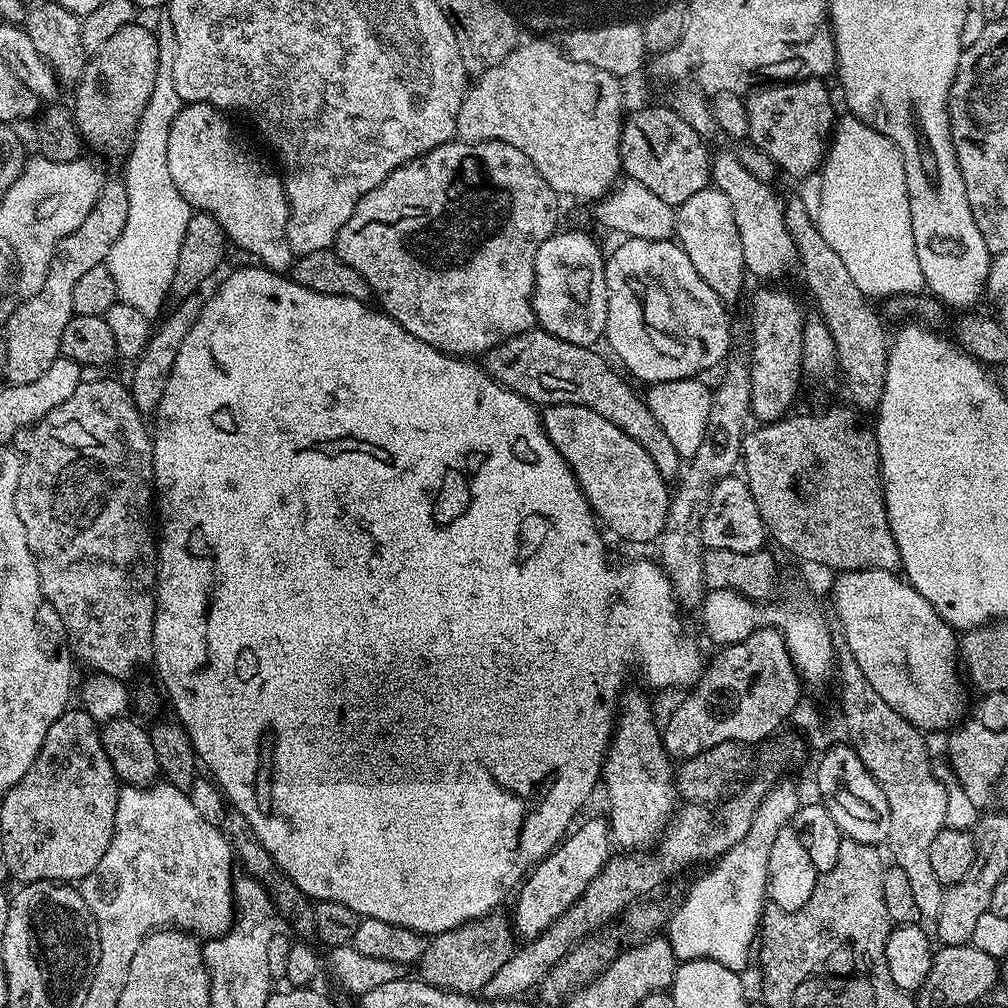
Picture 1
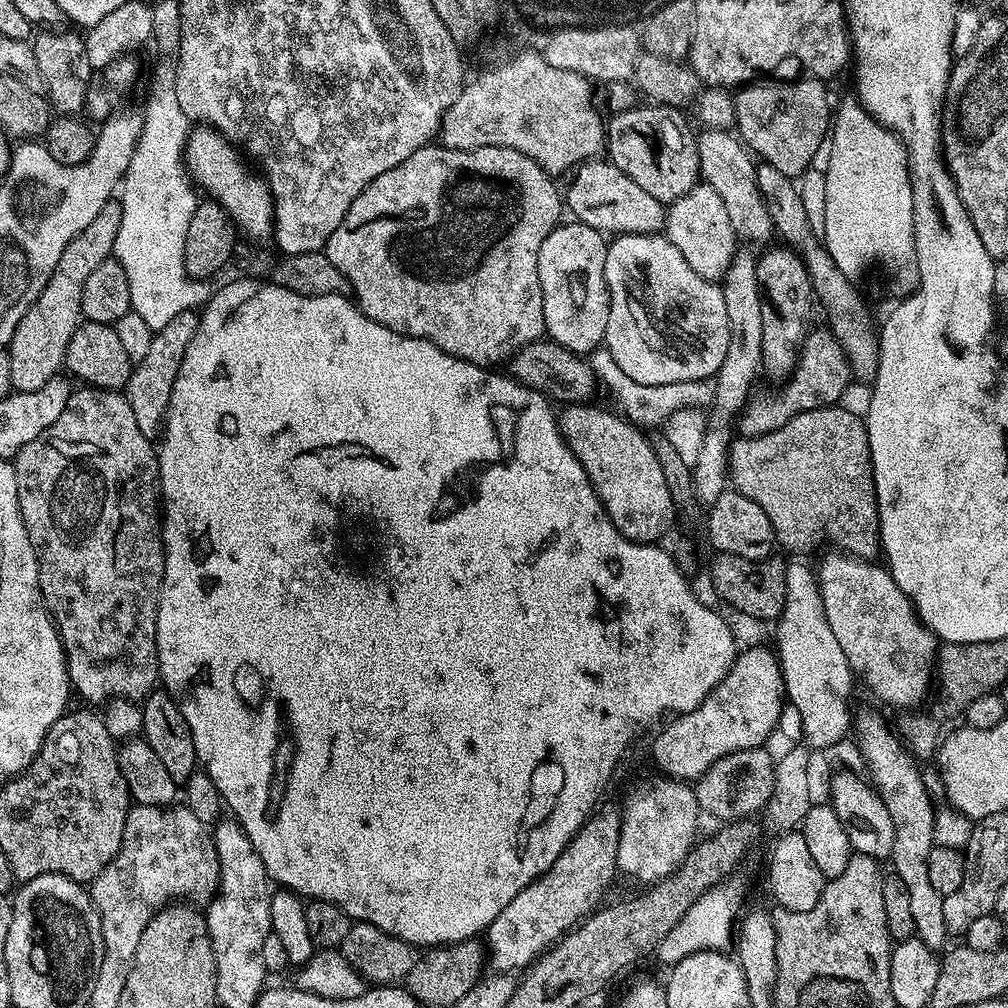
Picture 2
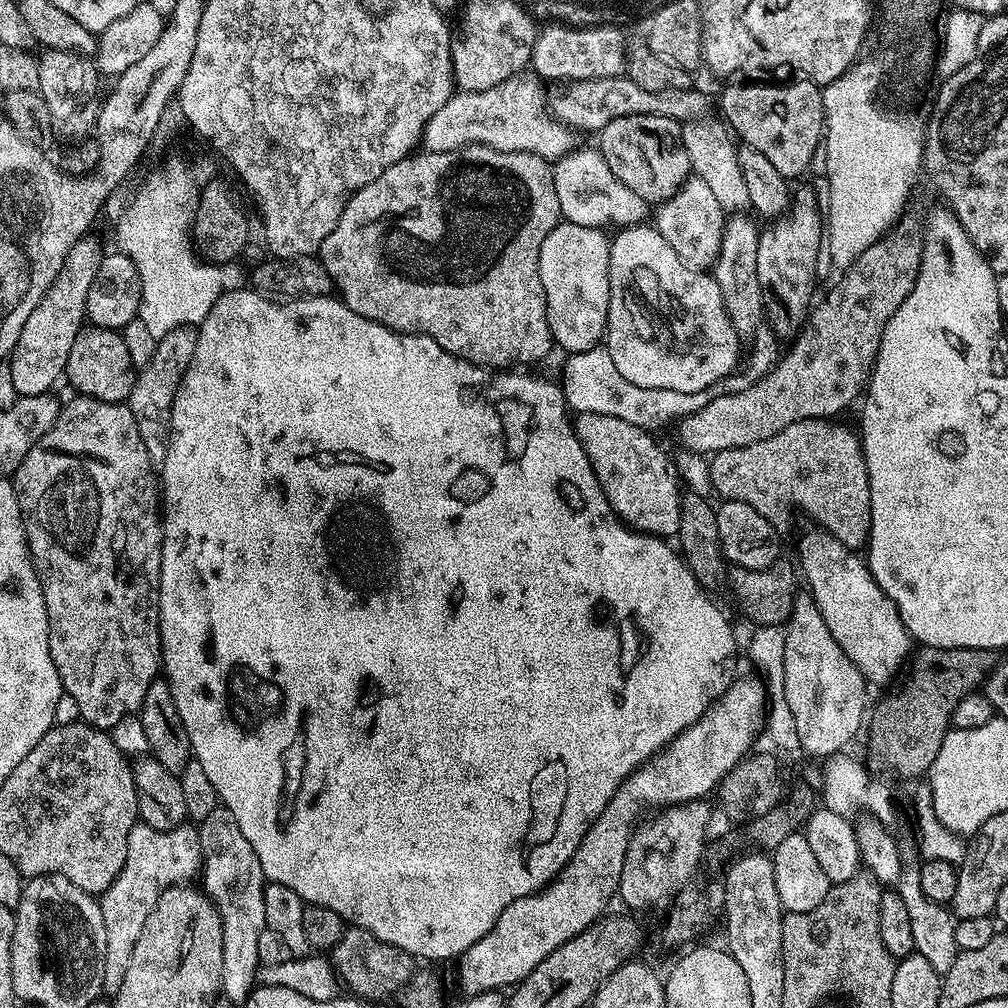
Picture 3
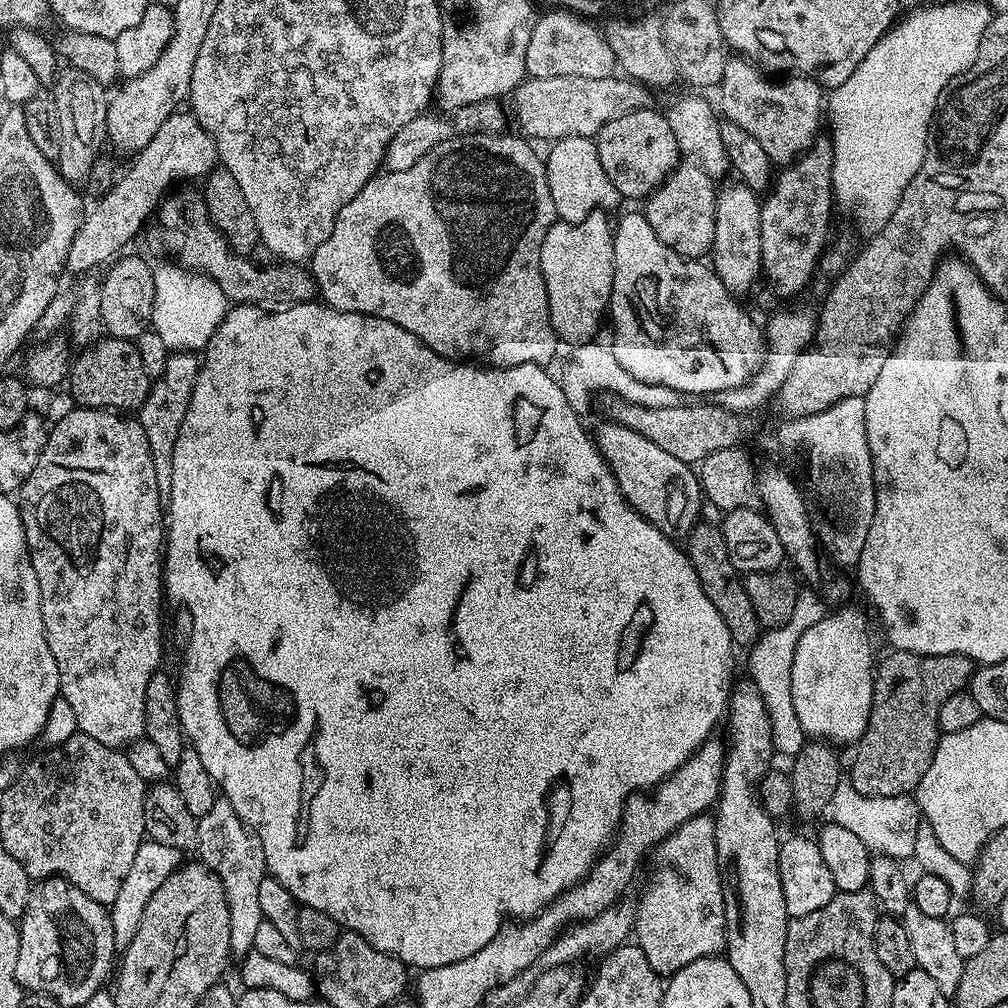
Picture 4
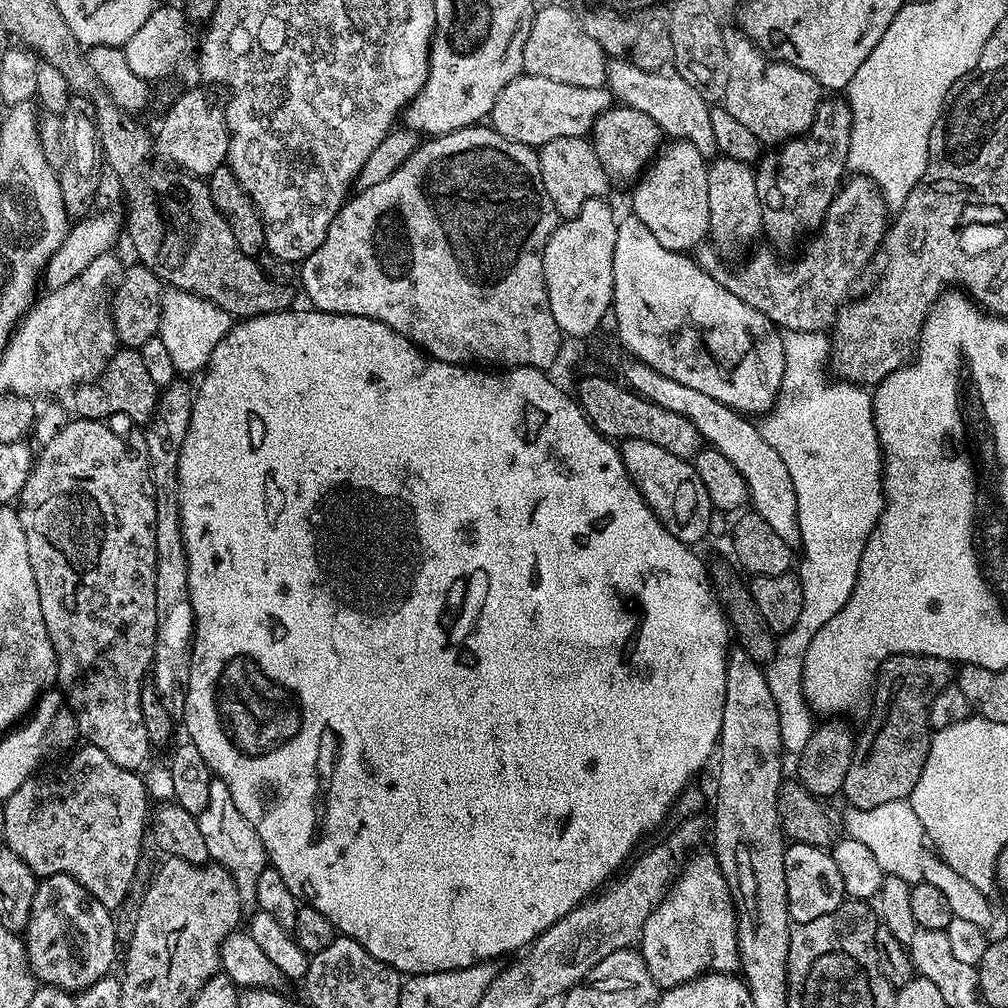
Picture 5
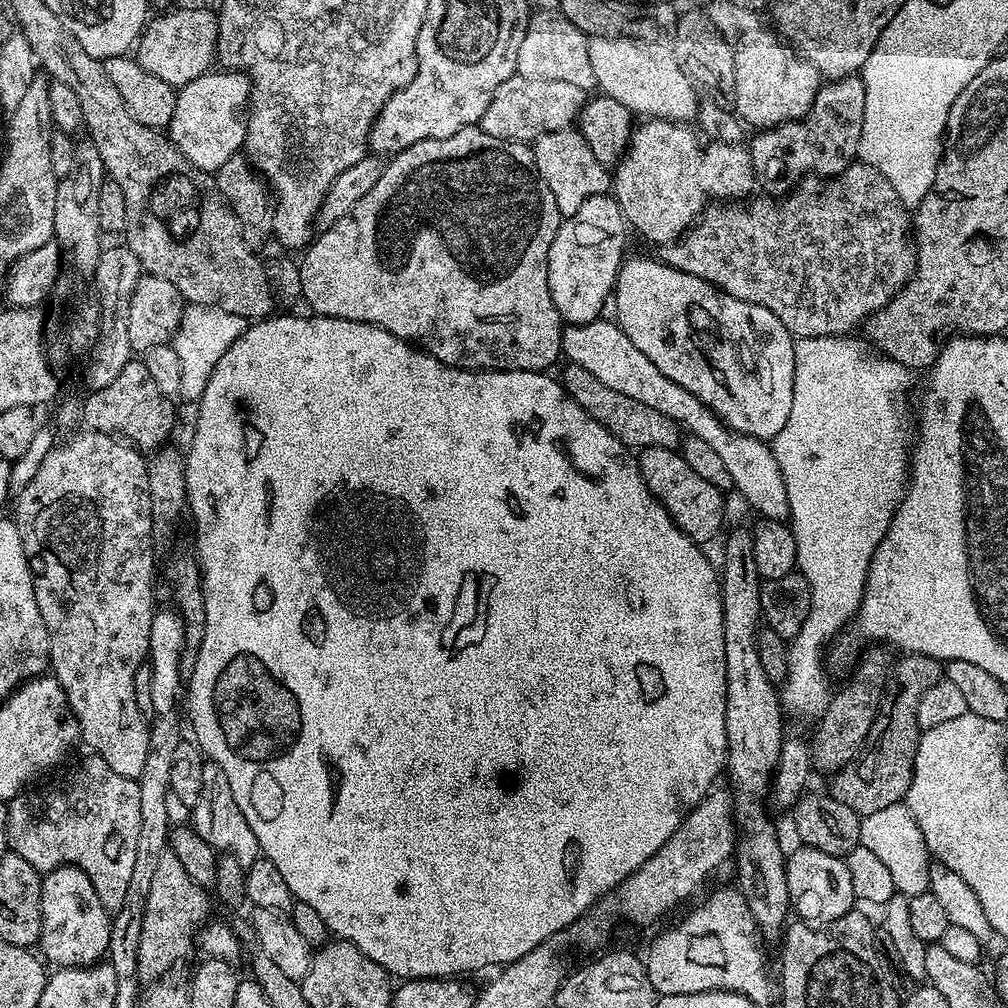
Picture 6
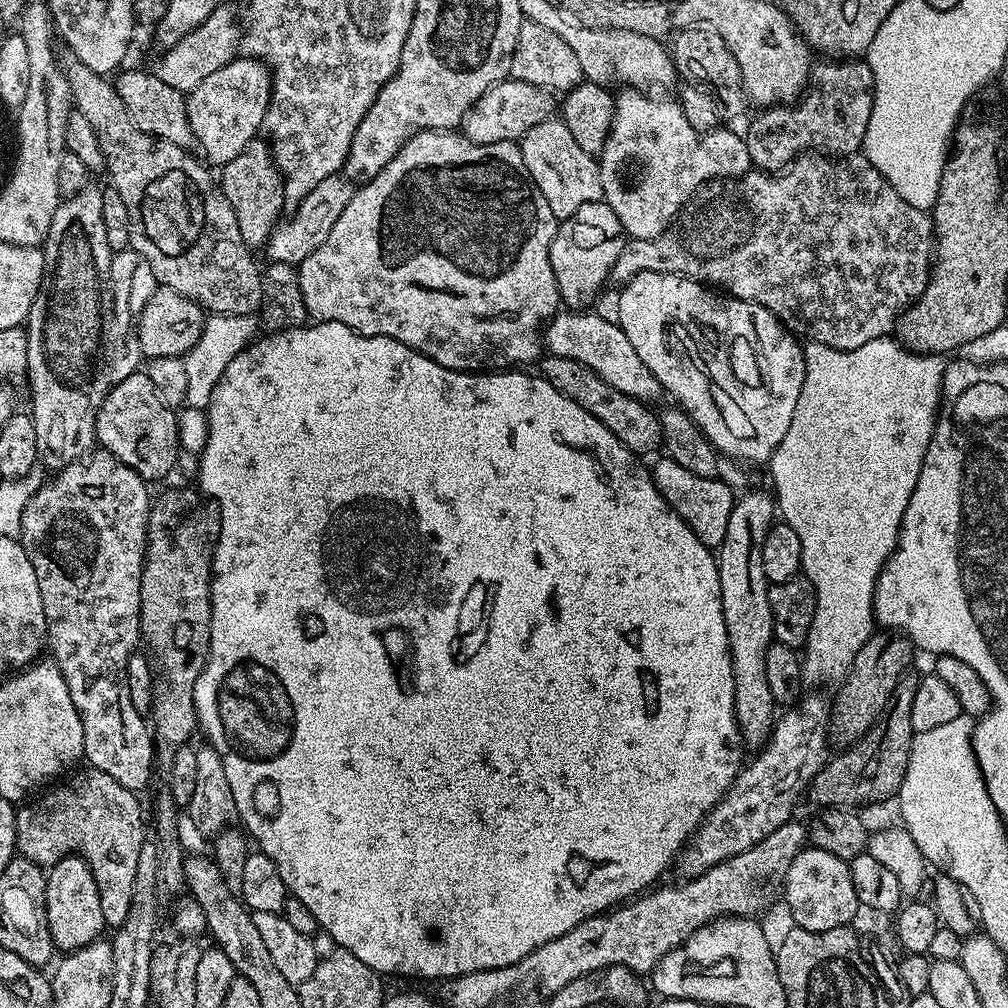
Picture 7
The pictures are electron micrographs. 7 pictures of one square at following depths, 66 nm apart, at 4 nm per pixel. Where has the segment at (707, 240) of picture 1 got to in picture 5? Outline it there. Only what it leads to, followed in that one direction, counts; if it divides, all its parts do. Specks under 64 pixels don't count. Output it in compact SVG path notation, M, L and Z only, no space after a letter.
M676 138L669 144L672 144L669 148L668 145L661 147L643 175L635 181L631 189L630 212L638 217L646 230L650 230L650 234L654 234L654 238L658 238L658 242L662 242L662 246L666 246L666 250L688 254L703 245L709 235L708 164L690 141Z

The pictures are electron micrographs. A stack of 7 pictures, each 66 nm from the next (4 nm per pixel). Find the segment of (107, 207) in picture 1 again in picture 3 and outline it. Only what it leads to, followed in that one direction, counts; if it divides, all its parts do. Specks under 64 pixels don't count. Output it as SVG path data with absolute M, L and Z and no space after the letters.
M92 239L79 240L72 247L58 278L22 328L10 357L17 397L51 393L52 387L65 375L70 346L74 346L74 338L78 338L81 328L86 324L86 298L90 294L90 286L105 257L105 253L100 252L99 242Z

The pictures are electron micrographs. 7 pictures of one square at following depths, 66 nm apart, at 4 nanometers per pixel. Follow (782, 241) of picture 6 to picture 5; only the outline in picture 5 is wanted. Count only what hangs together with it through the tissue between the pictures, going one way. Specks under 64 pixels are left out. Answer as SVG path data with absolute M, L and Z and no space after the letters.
M856 174L851 178L841 183L818 231L803 245L804 253L788 265L780 264L771 247L758 249L733 272L720 264L721 253L712 246L701 247L695 253L696 263L726 286L734 298L742 298L746 306L754 306L754 310L766 314L784 332L820 334L831 329L840 309L853 295L856 279L863 274L872 255L881 251L890 223L890 206L884 201L880 187L869 176Z

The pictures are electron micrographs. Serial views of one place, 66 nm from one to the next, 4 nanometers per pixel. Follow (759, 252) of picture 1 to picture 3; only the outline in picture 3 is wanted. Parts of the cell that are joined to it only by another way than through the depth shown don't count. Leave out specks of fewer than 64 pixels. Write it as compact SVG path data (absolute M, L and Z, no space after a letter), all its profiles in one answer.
M712 114L702 116L687 121L681 127L686 154L690 154L693 173L701 176L710 185L714 198L718 198L722 207L732 212L747 209L751 205L750 190L746 188L746 178L740 165L740 148L727 123L720 118L715 120L714 117Z

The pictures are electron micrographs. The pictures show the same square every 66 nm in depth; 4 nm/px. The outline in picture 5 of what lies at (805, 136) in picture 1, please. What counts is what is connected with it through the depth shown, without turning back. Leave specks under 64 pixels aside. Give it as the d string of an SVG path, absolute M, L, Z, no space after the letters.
M724 28L724 41L730 50L730 82L726 82L723 108L730 110L731 116L748 127L764 146L779 146L795 136L804 135L814 122L816 108L822 99L819 82L806 70L771 59L743 31L733 28Z

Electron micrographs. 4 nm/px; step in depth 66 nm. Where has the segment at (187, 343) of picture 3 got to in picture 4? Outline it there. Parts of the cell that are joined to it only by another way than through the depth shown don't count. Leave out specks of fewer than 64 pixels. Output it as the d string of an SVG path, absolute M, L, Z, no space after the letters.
M173 351L162 374L151 381L148 397L138 409L138 423L146 434L146 442L150 446L150 458L154 462L154 474L158 478L158 490L164 498L170 494L174 442L178 442L178 430L182 430L182 422L190 406L190 394L194 394L194 382L200 373L200 361L201 357L195 351Z

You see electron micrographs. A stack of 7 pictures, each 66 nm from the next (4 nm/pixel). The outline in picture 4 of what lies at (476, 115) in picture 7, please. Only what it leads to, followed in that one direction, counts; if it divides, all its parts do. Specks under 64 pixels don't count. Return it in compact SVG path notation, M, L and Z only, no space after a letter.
M620 74L606 78L531 77L511 93L510 101L516 111L516 124L525 137L533 141L555 142L567 136L595 138L606 122L614 122L614 118L622 118L622 114L649 107L650 100L644 92L647 92L645 85Z

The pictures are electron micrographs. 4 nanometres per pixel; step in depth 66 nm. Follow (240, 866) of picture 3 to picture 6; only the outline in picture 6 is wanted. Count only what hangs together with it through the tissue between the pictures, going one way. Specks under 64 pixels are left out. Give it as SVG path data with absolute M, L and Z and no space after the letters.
M205 759L202 766L202 790L198 793L198 802L191 809L190 827L217 853L234 857L245 870L255 860L261 859L258 838L254 838L254 830L250 830L246 814L242 814L242 810L238 810L238 802L234 802L226 770L209 759Z

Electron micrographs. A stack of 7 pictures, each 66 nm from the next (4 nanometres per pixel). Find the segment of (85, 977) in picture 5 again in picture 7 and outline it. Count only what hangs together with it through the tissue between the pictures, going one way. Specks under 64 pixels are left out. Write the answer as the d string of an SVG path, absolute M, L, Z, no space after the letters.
M73 854L47 869L46 875L46 918L53 945L67 954L101 939L103 932L100 931L106 928L104 911L98 894L98 882L94 882L94 874L87 862L79 854Z

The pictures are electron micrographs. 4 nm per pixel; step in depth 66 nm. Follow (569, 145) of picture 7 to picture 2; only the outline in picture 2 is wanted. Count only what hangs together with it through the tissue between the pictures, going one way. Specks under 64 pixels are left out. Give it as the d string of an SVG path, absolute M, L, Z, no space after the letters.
M604 158L585 160L571 173L572 181L566 188L566 208L579 223L605 234L656 234L664 227L666 205L646 194L634 178L622 174L618 166Z

